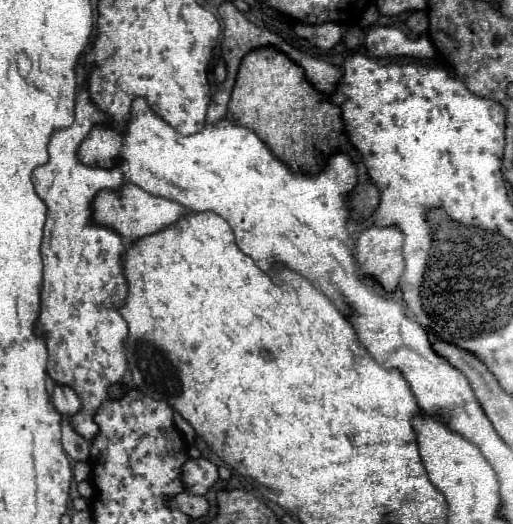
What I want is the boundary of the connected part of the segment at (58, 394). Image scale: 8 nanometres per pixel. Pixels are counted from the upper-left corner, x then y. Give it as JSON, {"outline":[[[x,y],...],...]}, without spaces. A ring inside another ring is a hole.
{"outline":[[[56,386],[52,394],[52,404],[64,416],[74,416],[82,408],[78,394],[70,386]]]}

